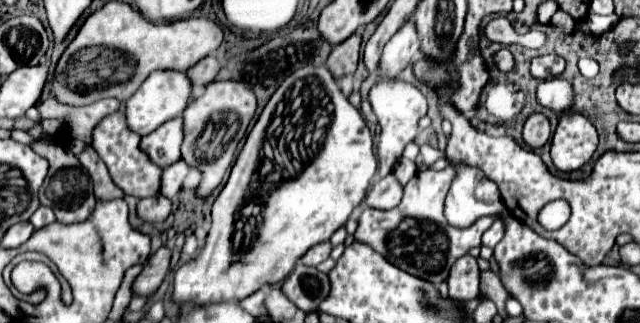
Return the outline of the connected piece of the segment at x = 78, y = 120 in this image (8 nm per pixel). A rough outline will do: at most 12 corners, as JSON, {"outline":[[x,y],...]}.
{"outline":[[48,97],[40,121],[58,119],[90,143],[92,127],[120,107],[118,99],[66,105]]}

